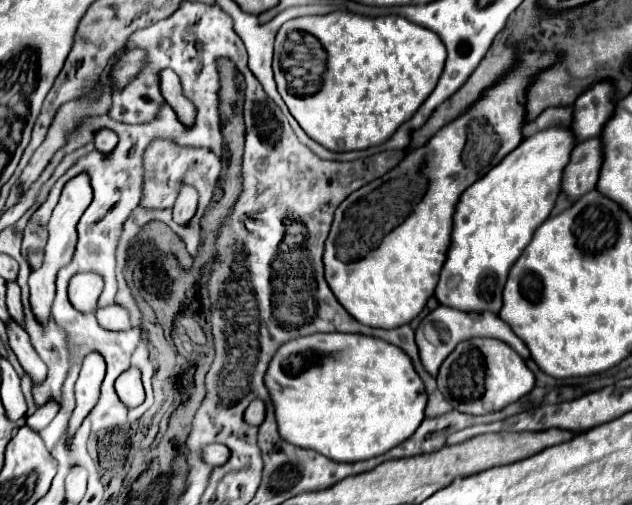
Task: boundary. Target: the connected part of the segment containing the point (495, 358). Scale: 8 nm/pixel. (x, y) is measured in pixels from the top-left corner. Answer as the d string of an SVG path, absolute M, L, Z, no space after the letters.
M470 338L460 342L456 350L442 362L436 376L438 390L458 412L488 414L502 410L534 388L534 374L524 360L504 342L492 338Z

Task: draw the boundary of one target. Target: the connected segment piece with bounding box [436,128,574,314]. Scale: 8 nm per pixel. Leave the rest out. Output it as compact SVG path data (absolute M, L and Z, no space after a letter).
M570 128L542 130L526 138L484 178L462 192L454 212L452 242L436 286L440 304L450 308L462 304L460 308L464 312L478 314L480 304L494 304L492 310L486 312L498 314L508 270L528 246L534 230L548 218L560 194L562 170L568 164L572 148L574 136Z

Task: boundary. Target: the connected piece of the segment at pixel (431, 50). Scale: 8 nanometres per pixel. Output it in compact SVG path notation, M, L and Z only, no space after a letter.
M338 10L338 12L330 12L324 16L300 16L300 18L292 18L288 22L284 22L276 34L276 44L274 44L274 78L278 84L278 92L282 96L282 100L286 102L290 114L298 120L298 124L302 126L302 130L310 136L316 138L324 148L334 150L334 152L350 152L350 150L366 150L370 146L378 146L382 142L386 142L400 124L404 124L408 118L414 116L414 112L420 108L420 104L430 96L430 92L436 88L440 74L444 70L444 62L446 62L446 48L442 44L442 40L428 28L422 28L418 24L412 24L410 20L402 18L402 16L378 16L378 18L370 18L370 16L360 16L360 14L352 14L348 10Z

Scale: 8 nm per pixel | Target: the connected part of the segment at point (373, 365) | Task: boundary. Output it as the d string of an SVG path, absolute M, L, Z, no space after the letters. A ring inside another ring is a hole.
M332 332L332 334L312 334L312 336L302 336L302 338L294 338L290 342L284 342L274 358L268 364L268 370L264 374L264 384L270 392L270 400L274 404L274 416L276 416L276 424L278 424L278 434L282 440L292 442L294 446L300 448L308 448L314 450L330 460L336 462L358 462L358 460L368 460L374 456L380 456L384 452L388 452L390 448L398 446L400 442L404 442L404 438L412 436L412 430L416 430L416 426L424 420L424 406L426 406L426 392L424 392L424 384L418 378L418 374L412 368L410 358L396 346L378 340L378 338L370 338L370 336L362 336L362 334L340 334L340 332ZM296 358L302 360L302 364L290 364L296 362Z

